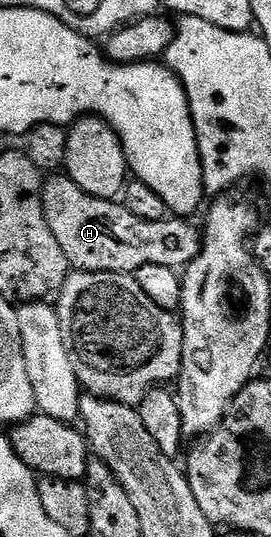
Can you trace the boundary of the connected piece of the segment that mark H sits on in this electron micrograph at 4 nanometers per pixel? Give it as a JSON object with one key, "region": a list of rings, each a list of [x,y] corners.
{"region":[[[67,176],[49,178],[52,179],[49,182],[47,179],[42,186],[46,224],[50,224],[50,232],[54,232],[54,240],[58,240],[58,248],[62,248],[62,252],[68,258],[69,267],[77,271],[89,270],[90,272],[107,272],[107,274],[135,275],[136,270],[142,268],[147,262],[183,268],[198,256],[202,234],[197,227],[195,230],[191,226],[191,221],[172,216],[162,222],[143,222],[119,201],[95,198],[82,192],[82,188],[78,188],[78,184],[74,184],[74,180],[70,180]]]}

